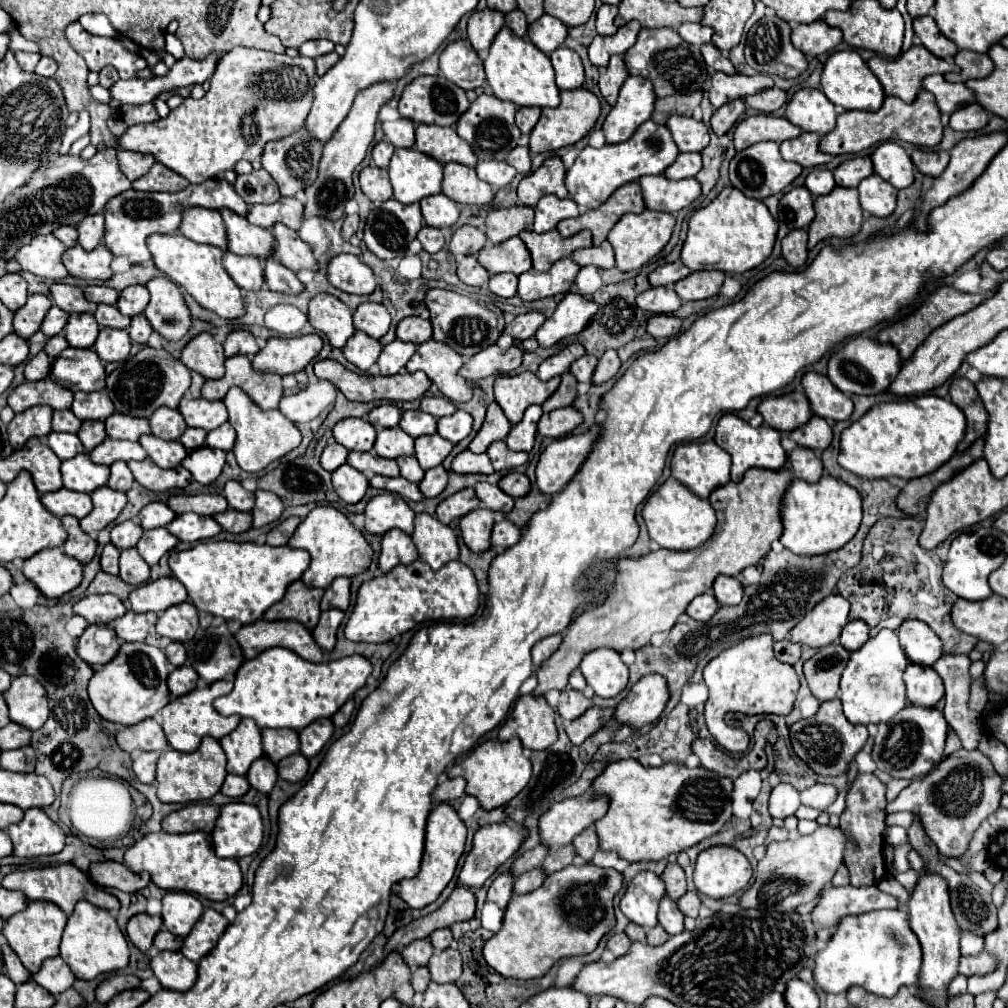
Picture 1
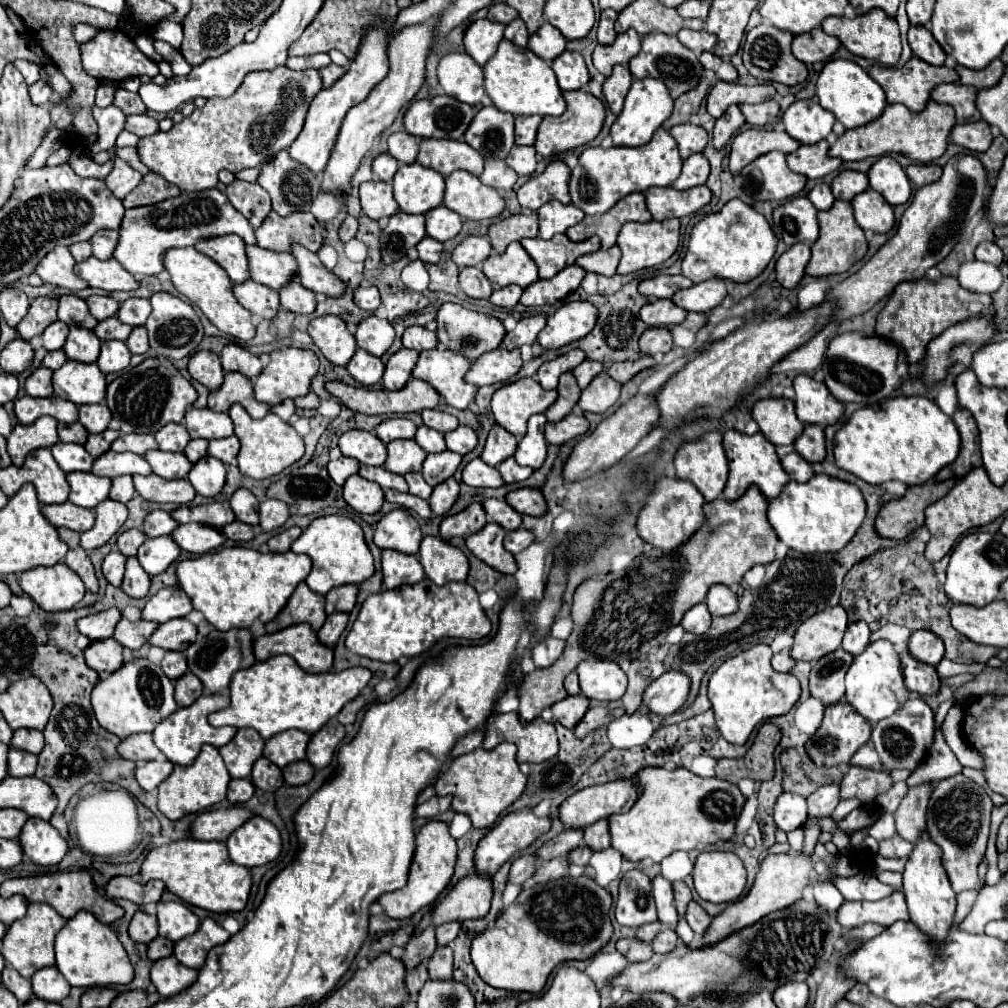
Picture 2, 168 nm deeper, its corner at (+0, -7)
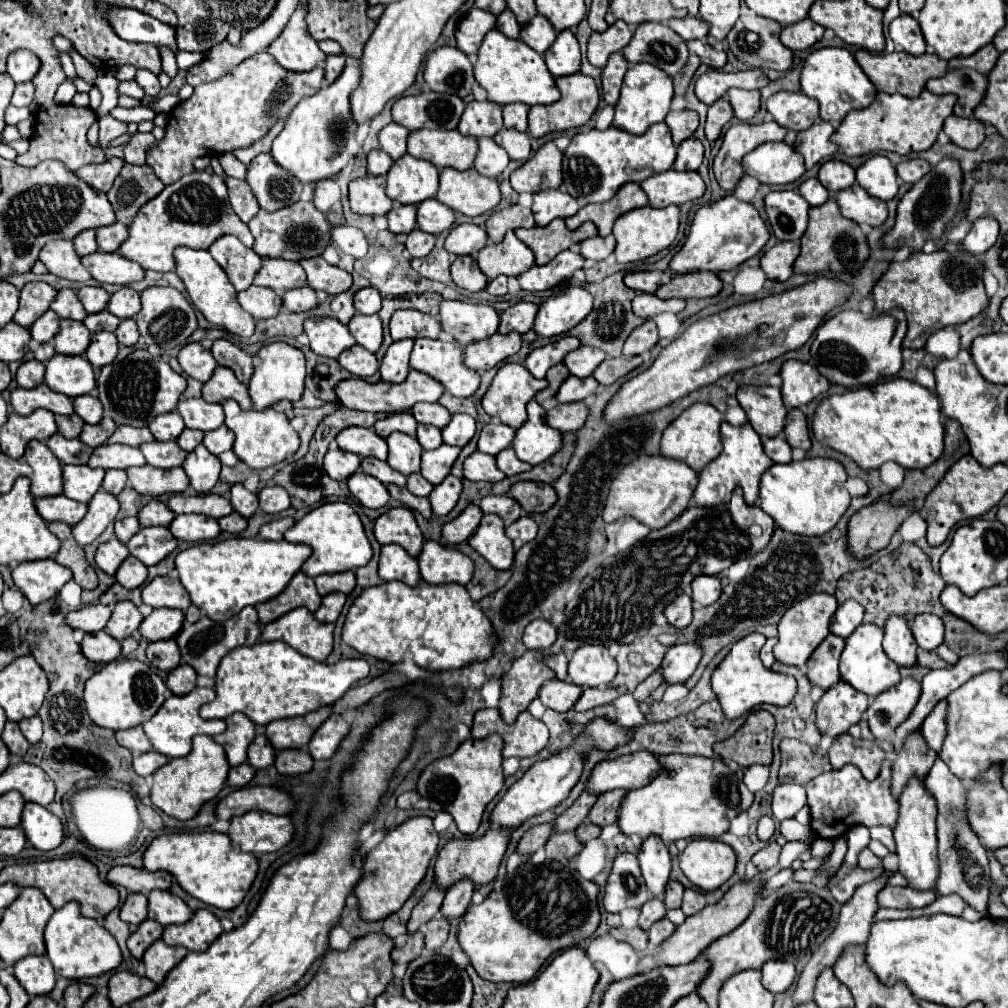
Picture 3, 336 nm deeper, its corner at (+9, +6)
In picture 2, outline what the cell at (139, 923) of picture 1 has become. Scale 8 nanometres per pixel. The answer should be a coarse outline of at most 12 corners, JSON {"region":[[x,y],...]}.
{"region":[[136,911],[128,933],[136,943],[158,937],[156,915]]}

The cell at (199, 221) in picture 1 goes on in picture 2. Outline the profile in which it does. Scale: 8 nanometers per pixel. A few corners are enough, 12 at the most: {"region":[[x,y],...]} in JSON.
{"region":[[214,237],[196,249],[214,259],[232,279],[250,279],[246,243]]}

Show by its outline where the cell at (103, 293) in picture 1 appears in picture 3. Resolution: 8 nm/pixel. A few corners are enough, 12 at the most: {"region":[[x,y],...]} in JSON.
{"region":[[83,286],[77,292],[89,314],[101,312],[109,292],[99,286]]}

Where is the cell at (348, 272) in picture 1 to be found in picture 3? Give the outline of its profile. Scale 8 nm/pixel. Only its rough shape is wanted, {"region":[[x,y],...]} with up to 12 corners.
{"region":[[373,286],[357,290],[353,302],[361,314],[377,314],[381,296]]}

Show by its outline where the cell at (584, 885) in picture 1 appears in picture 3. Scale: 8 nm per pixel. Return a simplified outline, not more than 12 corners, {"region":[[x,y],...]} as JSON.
{"region":[[527,862],[459,924],[481,978],[529,982],[601,920],[599,886]]}

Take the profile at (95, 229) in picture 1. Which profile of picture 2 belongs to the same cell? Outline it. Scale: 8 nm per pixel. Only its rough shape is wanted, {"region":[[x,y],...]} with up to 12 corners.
{"region":[[118,231],[96,233],[94,257],[112,259]]}

